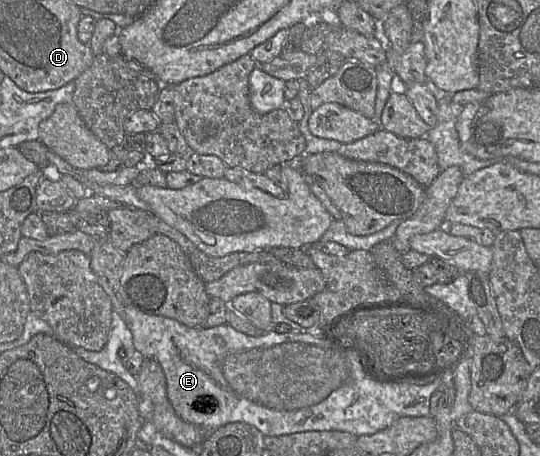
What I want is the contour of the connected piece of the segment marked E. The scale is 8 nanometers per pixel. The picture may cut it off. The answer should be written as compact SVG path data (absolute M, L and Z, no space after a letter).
M125 306L124 321L130 329L135 350L145 359L155 359L166 377L167 396L175 412L184 421L206 432L232 422L256 427L264 436L280 436L305 431L338 430L356 436L371 435L389 427L401 417L430 416L430 399L442 378L431 384L383 384L369 379L356 353L329 347L320 332L288 333L270 331L253 336L234 329L228 323L205 328L188 327L175 319L144 313Z

